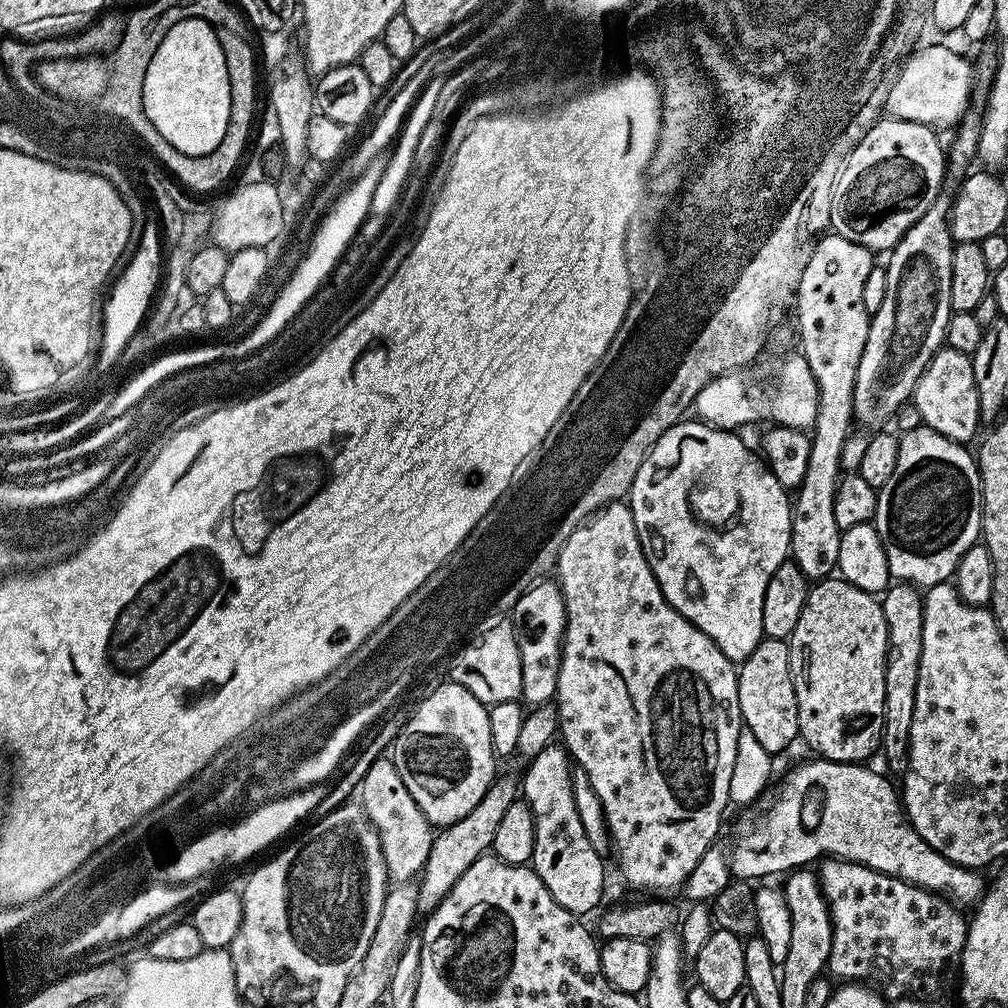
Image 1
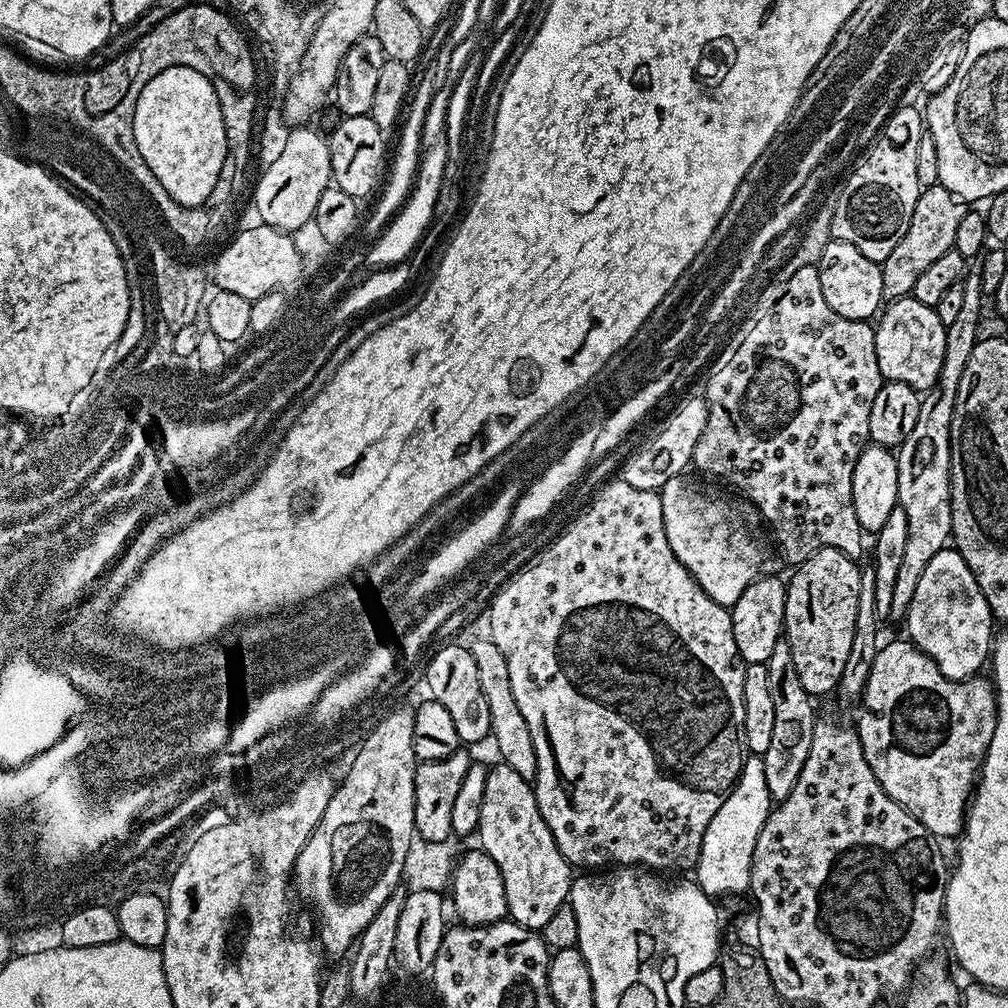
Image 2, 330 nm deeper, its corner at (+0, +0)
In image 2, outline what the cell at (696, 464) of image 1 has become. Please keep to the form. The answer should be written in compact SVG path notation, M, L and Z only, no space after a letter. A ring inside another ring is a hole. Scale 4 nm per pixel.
M681 474L670 478L666 486L659 488L660 501L662 502L662 522L666 526L666 542L670 542L670 550L682 566L696 580L698 586L714 602L731 606L742 598L742 590L750 586L758 577L773 571L772 556L768 553L769 541L760 537L759 528L762 528L760 511L749 500L739 495L727 496L716 488L711 488L703 479L691 480L688 474Z

